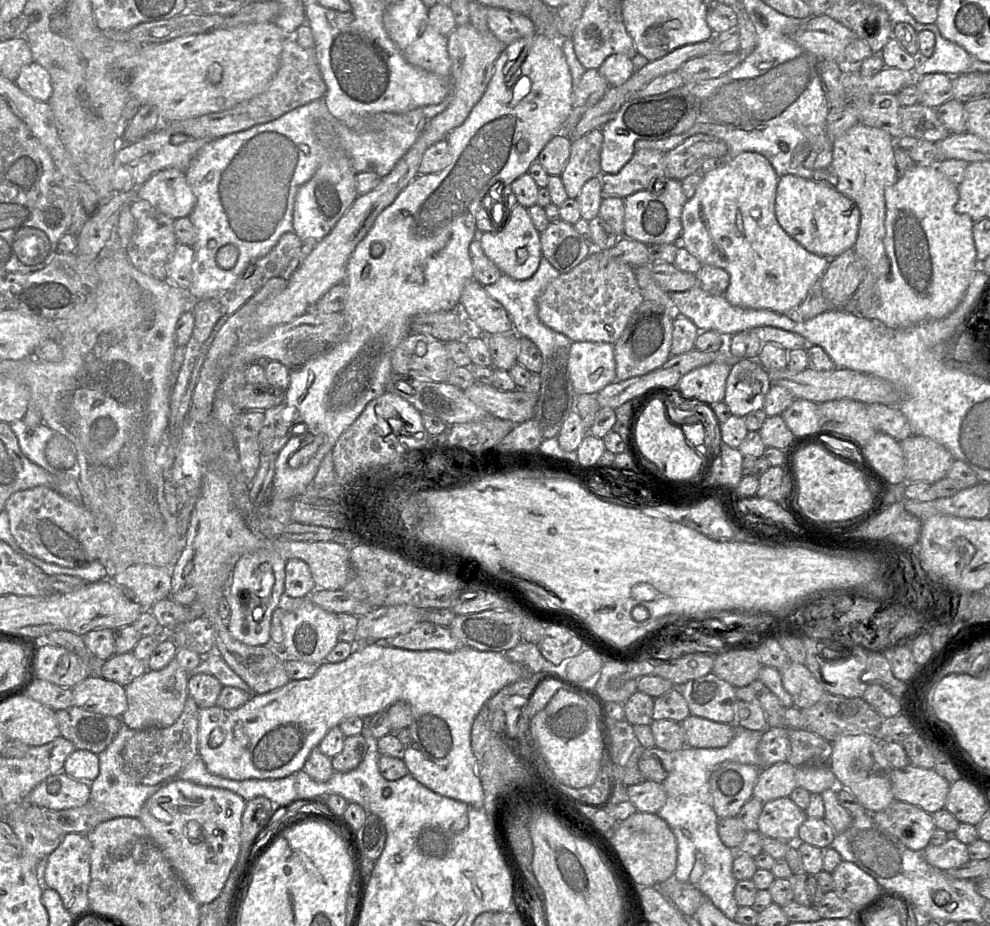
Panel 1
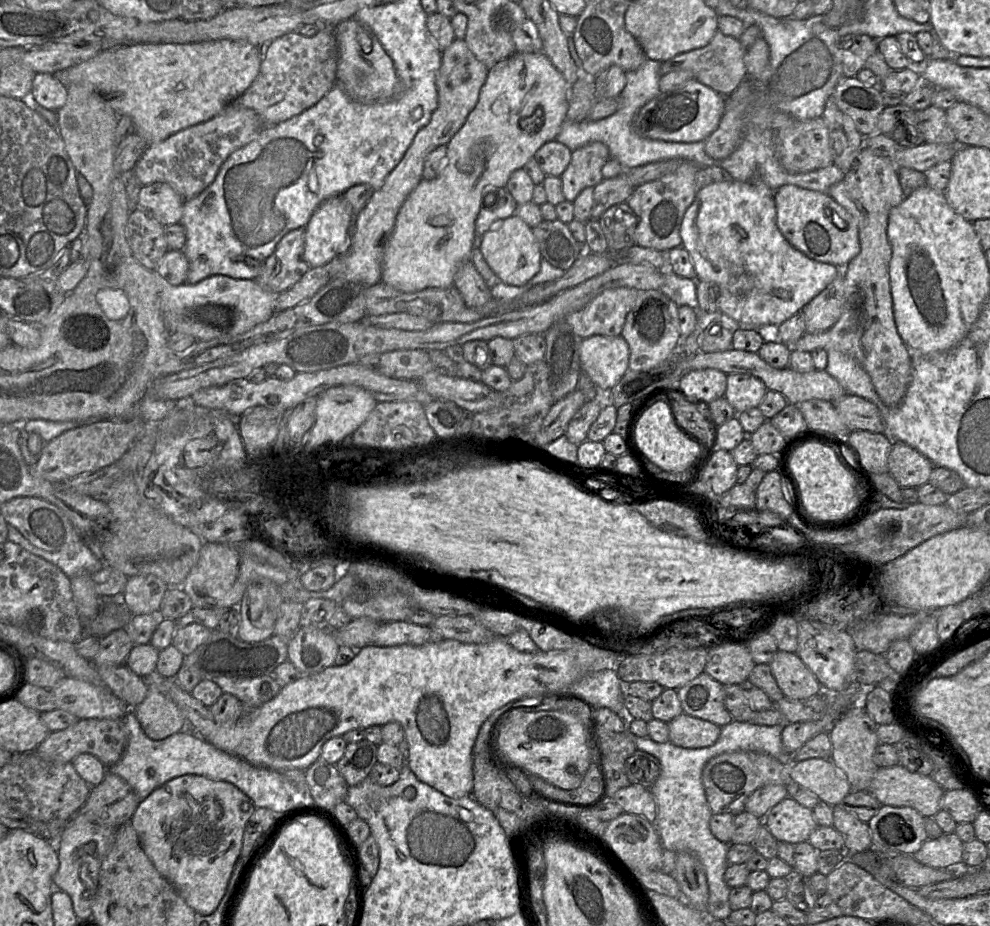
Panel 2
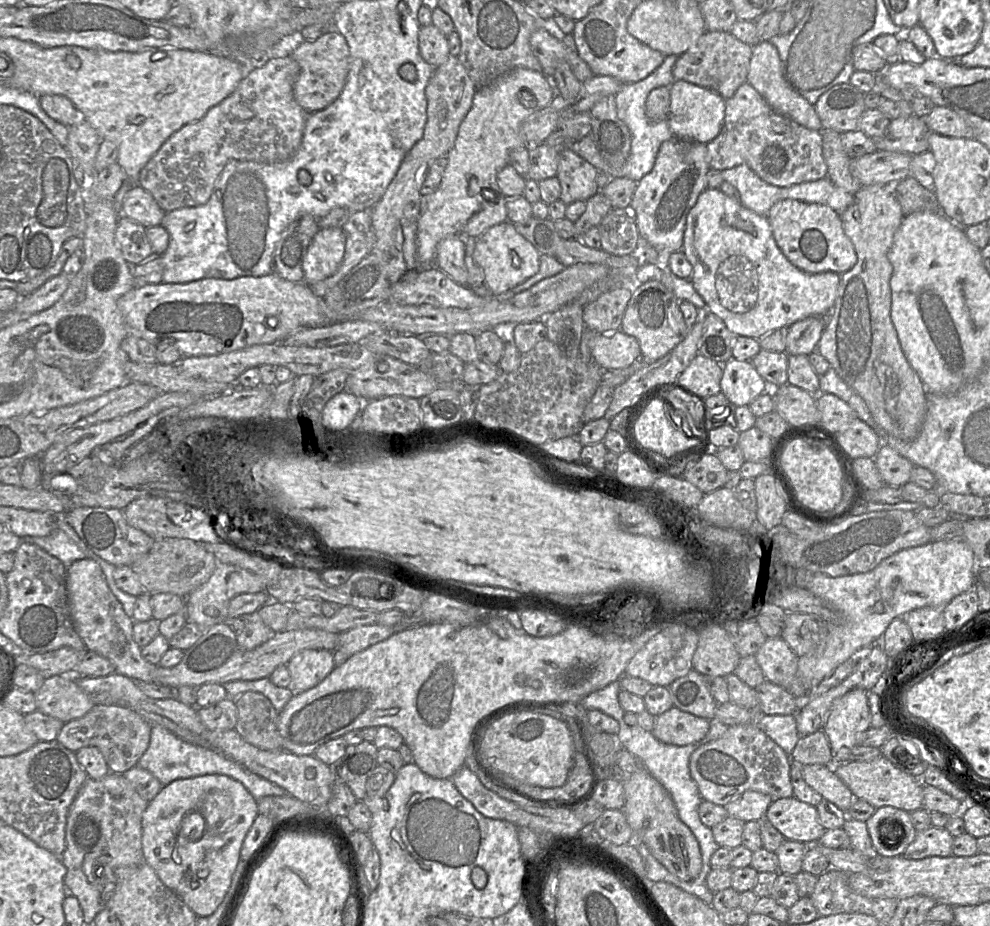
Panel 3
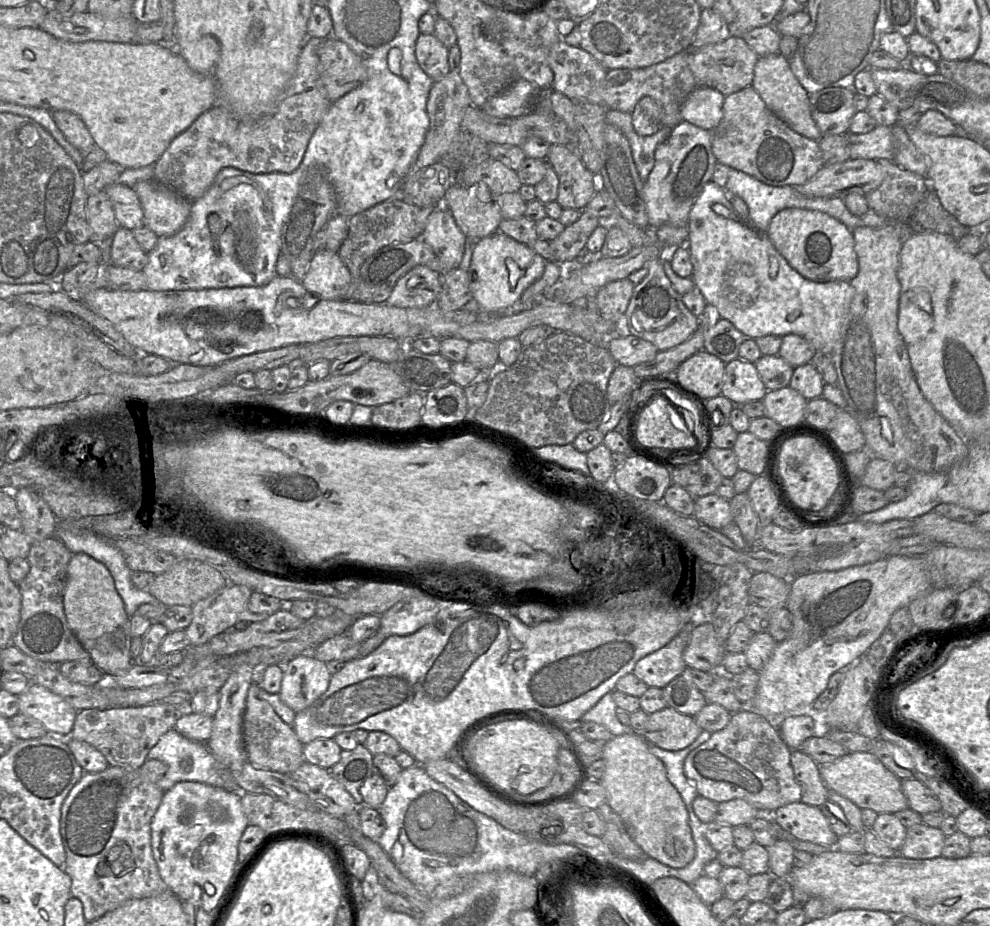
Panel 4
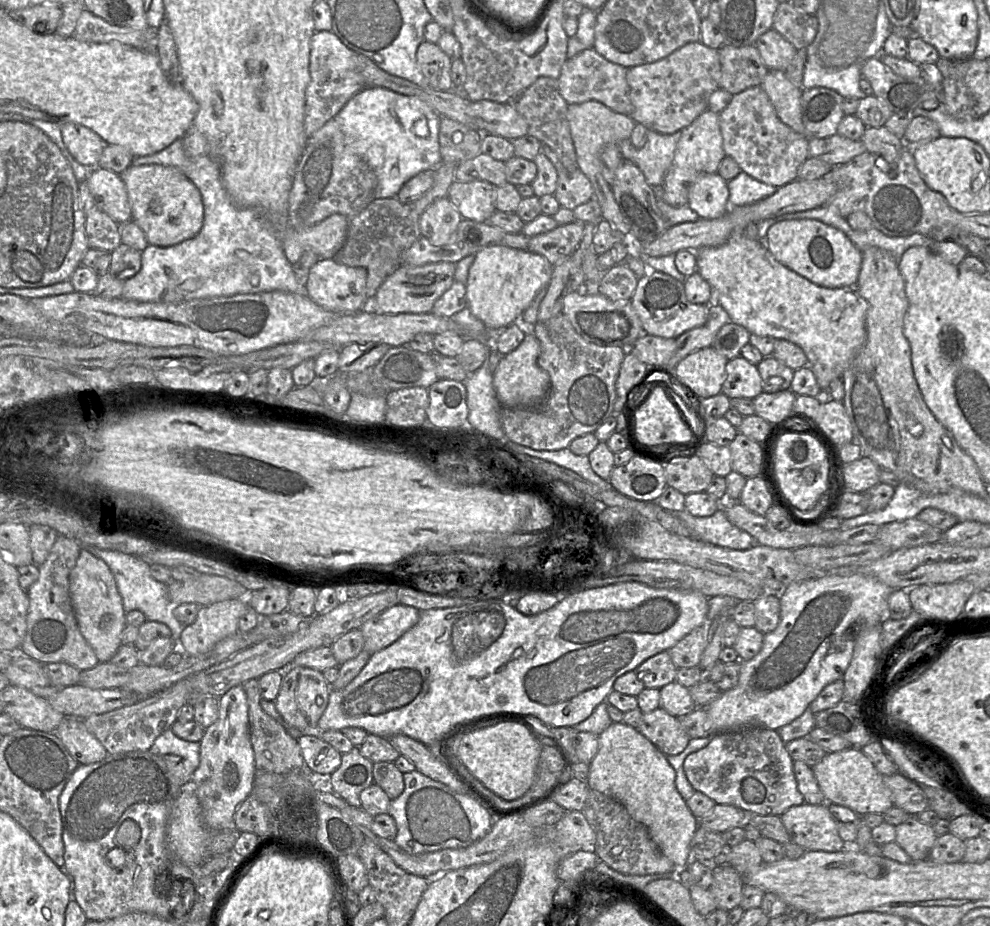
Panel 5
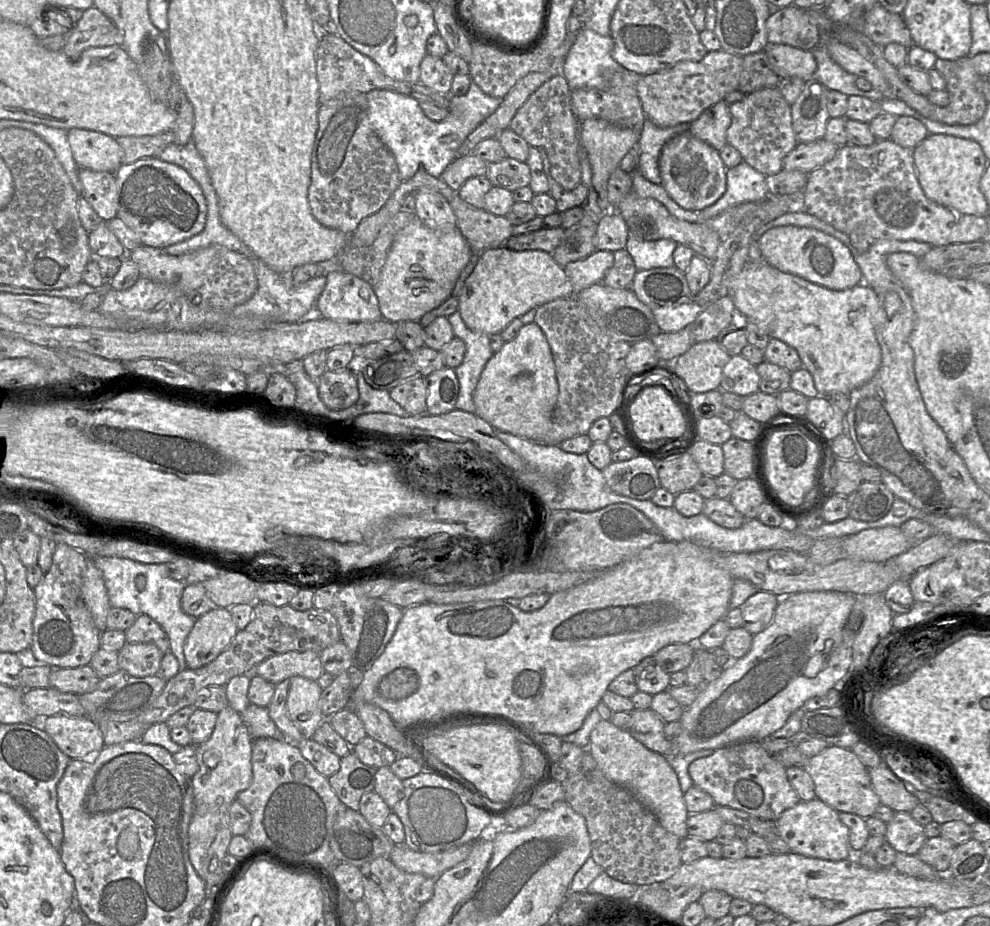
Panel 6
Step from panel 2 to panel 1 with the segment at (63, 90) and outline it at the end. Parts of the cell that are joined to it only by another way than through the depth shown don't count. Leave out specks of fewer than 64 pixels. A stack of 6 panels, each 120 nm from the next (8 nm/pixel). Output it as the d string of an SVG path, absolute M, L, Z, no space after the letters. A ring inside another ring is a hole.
M39 63L24 66L15 84L36 100L48 102L53 94L49 72Z

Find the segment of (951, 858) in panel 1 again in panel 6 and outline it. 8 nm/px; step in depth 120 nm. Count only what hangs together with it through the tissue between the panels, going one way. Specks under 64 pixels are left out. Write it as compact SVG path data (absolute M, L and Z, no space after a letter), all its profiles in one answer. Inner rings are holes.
M895 812L893 819L886 824L886 842L896 852L917 855L927 840L924 826L915 821L909 812Z

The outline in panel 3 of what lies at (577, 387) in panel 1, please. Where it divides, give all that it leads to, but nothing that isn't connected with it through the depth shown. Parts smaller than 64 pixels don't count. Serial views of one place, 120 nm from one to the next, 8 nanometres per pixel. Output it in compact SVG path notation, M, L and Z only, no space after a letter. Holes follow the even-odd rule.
M621 329L609 334L596 333L592 357L603 370L627 368L641 360L639 341Z

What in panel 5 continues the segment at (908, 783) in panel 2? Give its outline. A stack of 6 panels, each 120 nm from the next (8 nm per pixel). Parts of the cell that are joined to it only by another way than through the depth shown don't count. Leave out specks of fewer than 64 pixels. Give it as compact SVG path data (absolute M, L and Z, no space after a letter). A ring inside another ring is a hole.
M849 747L827 753L818 764L812 767L812 770L826 804L848 807L860 816L868 813L883 814L893 806L890 791L883 782L883 776L861 748Z

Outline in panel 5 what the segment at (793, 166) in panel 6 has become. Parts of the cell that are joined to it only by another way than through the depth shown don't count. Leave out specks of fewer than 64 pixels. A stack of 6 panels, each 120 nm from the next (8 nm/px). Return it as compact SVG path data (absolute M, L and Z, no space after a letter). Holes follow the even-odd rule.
M837 134L823 139L809 139L809 158L818 158L833 167L848 163L866 151L861 140L851 140Z

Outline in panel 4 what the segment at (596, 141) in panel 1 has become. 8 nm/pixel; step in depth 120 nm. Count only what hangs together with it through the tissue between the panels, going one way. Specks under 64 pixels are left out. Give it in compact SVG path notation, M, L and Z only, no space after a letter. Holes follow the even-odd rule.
M551 144L546 159L555 169L559 180L556 201L563 209L571 208L582 211L597 192L595 175L586 168L577 152L566 145Z

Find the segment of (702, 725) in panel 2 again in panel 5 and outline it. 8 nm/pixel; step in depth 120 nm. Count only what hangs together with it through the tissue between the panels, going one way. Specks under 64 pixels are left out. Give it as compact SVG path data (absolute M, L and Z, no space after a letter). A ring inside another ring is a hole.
M662 708L644 713L638 731L666 756L680 754L690 741L679 718Z

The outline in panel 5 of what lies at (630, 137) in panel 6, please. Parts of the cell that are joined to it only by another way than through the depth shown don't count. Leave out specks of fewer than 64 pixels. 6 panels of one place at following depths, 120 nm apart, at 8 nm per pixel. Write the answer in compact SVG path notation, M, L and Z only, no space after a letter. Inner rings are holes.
M588 101L581 104L569 104L567 118L570 125L571 136L576 151L578 166L590 180L594 199L602 210L602 218L607 220L615 229L630 237L630 227L625 222L619 207L615 201L611 186L608 185L602 174L600 153L607 144L619 144L621 141L630 139L636 122L630 116L616 113L597 101Z

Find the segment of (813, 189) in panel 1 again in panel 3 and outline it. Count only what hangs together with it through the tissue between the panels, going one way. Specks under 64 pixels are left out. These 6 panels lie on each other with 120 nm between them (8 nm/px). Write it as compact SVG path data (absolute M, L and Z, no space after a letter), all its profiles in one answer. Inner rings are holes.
M784 199L770 208L767 218L779 249L800 270L810 274L827 271L843 274L855 266L857 254L854 245L845 234L840 215L832 208Z

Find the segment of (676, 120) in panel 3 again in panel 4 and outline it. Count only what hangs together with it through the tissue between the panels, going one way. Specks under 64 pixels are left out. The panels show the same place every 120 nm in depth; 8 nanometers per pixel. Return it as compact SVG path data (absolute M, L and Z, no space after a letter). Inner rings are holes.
M698 86L681 106L682 121L712 132L723 117L724 99L720 91Z

